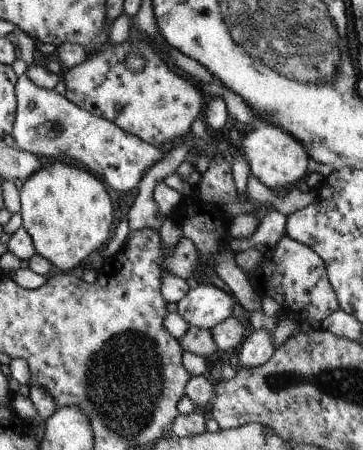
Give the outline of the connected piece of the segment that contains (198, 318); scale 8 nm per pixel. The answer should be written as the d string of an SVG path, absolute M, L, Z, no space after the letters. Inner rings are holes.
M200 283L172 306L172 310L179 313L189 326L210 330L234 313L231 294L231 291L225 291L214 284Z

